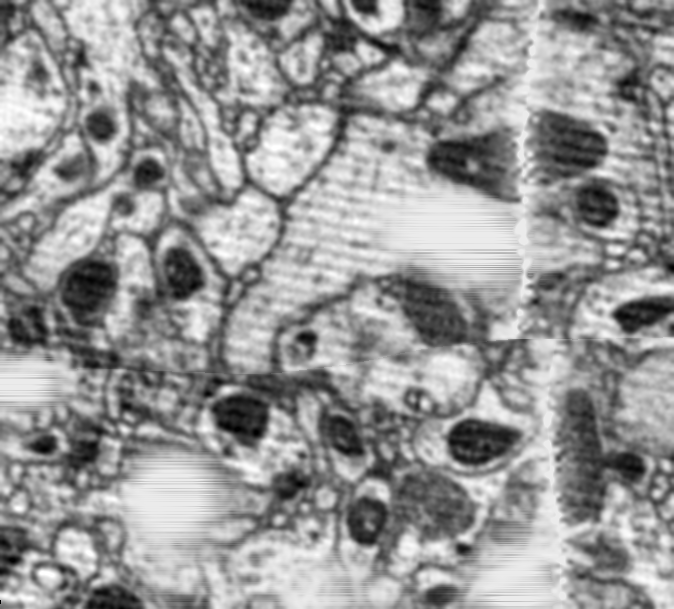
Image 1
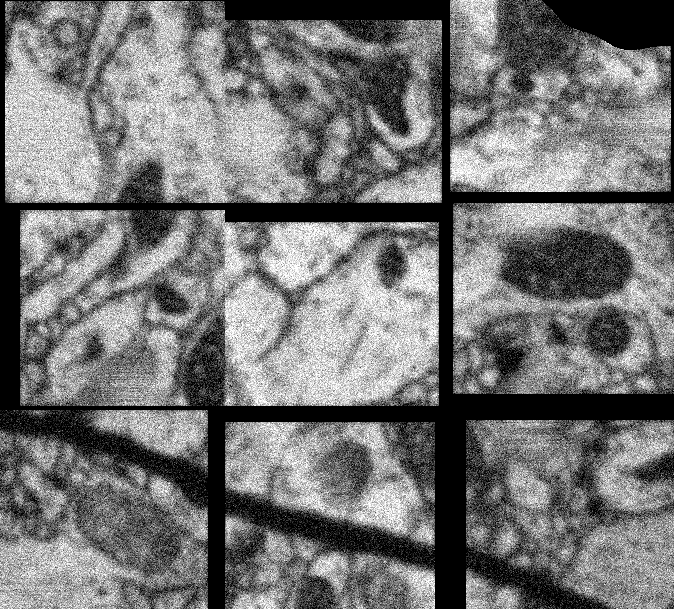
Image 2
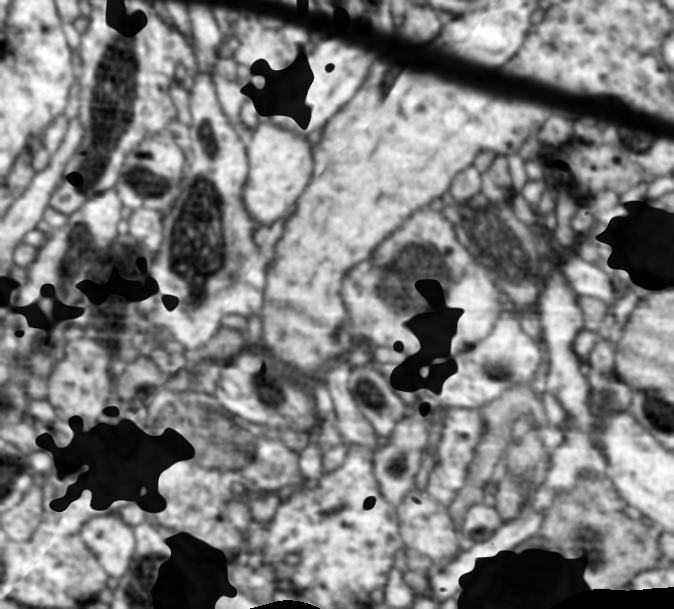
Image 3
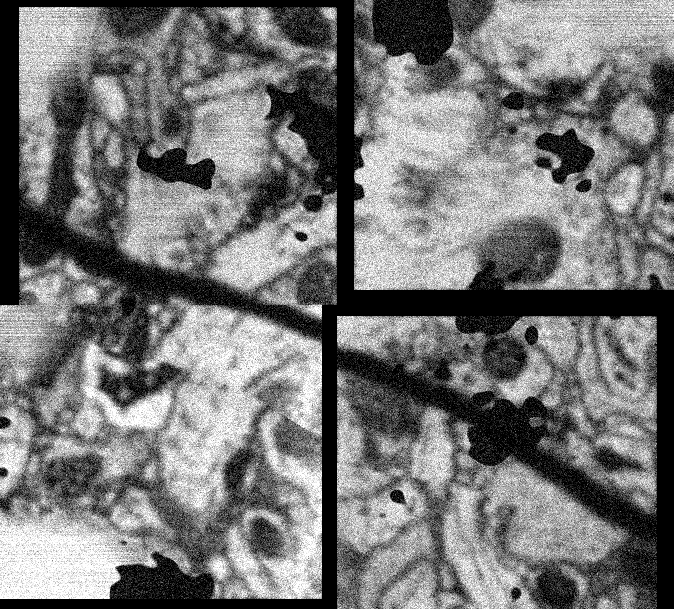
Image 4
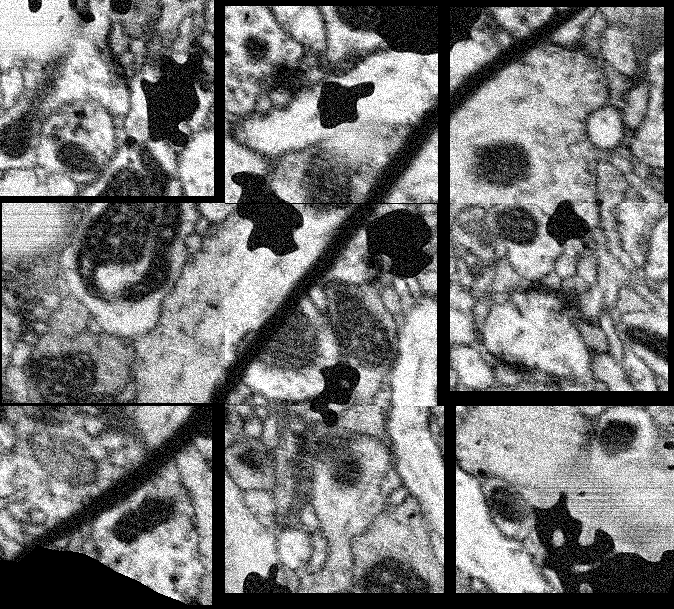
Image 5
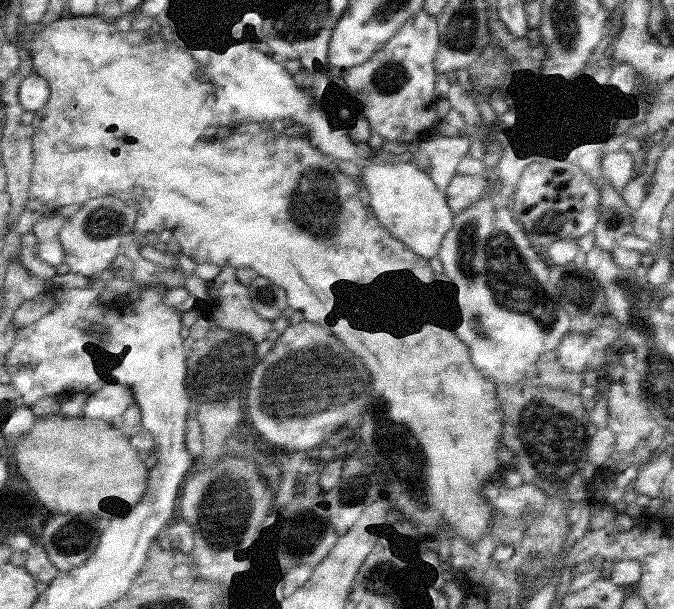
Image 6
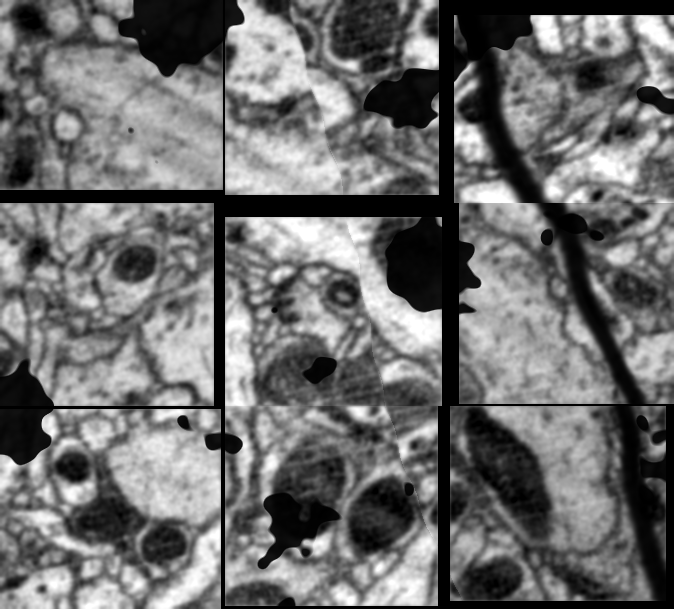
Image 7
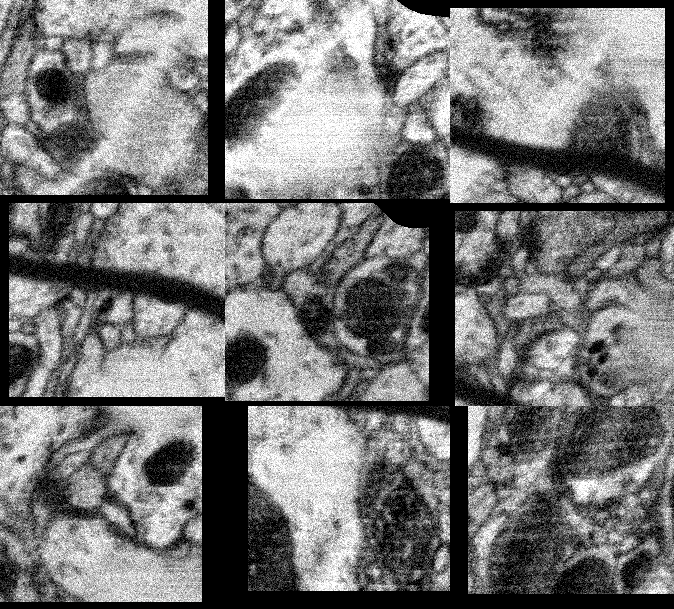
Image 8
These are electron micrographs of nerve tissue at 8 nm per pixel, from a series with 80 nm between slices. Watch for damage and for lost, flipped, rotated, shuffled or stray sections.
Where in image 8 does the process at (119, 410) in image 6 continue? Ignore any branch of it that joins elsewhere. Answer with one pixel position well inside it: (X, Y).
(141, 35)

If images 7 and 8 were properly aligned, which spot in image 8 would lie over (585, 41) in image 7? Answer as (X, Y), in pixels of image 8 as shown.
(406, 136)

